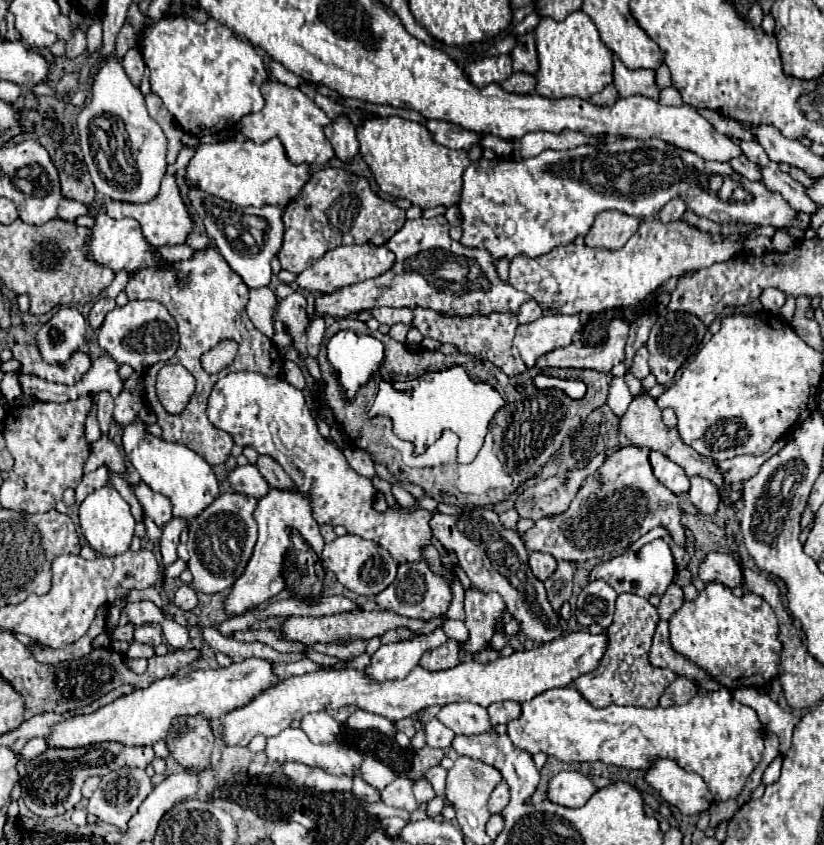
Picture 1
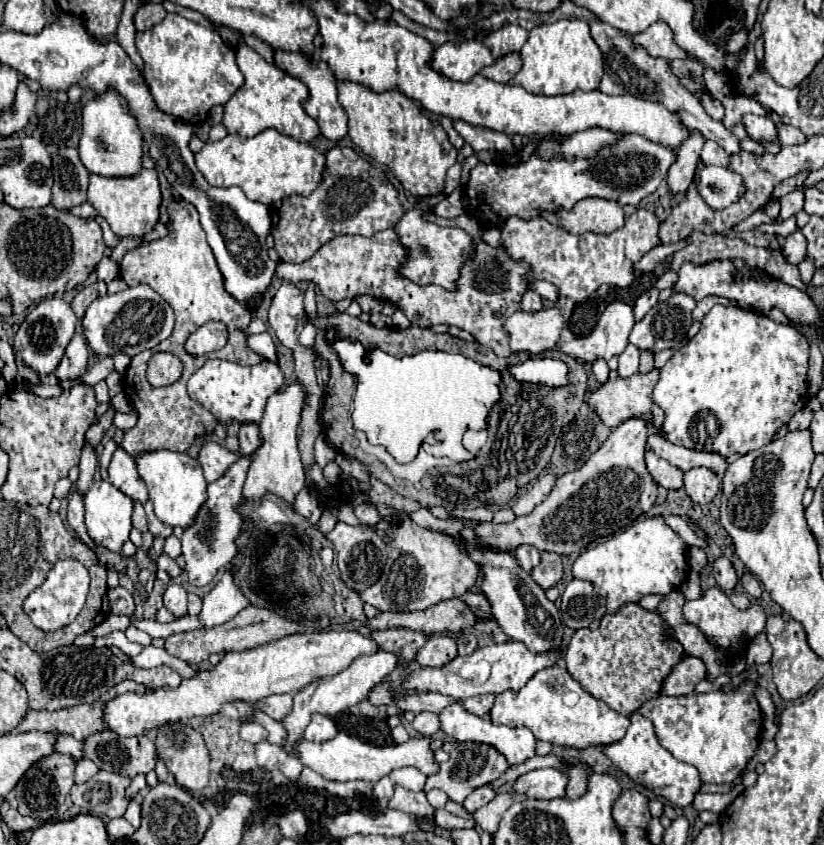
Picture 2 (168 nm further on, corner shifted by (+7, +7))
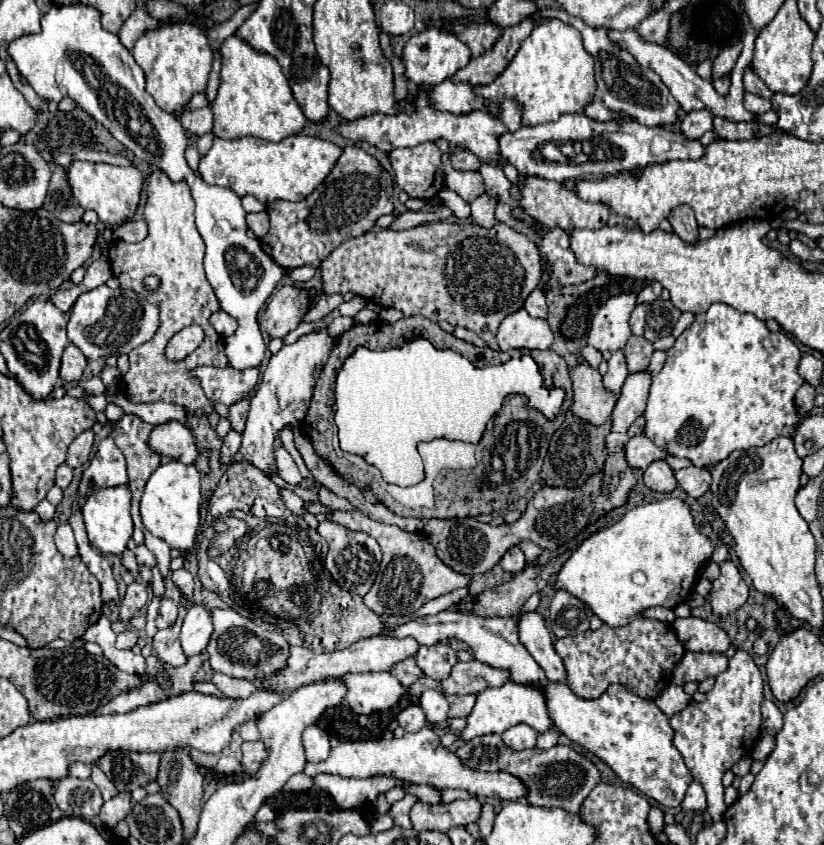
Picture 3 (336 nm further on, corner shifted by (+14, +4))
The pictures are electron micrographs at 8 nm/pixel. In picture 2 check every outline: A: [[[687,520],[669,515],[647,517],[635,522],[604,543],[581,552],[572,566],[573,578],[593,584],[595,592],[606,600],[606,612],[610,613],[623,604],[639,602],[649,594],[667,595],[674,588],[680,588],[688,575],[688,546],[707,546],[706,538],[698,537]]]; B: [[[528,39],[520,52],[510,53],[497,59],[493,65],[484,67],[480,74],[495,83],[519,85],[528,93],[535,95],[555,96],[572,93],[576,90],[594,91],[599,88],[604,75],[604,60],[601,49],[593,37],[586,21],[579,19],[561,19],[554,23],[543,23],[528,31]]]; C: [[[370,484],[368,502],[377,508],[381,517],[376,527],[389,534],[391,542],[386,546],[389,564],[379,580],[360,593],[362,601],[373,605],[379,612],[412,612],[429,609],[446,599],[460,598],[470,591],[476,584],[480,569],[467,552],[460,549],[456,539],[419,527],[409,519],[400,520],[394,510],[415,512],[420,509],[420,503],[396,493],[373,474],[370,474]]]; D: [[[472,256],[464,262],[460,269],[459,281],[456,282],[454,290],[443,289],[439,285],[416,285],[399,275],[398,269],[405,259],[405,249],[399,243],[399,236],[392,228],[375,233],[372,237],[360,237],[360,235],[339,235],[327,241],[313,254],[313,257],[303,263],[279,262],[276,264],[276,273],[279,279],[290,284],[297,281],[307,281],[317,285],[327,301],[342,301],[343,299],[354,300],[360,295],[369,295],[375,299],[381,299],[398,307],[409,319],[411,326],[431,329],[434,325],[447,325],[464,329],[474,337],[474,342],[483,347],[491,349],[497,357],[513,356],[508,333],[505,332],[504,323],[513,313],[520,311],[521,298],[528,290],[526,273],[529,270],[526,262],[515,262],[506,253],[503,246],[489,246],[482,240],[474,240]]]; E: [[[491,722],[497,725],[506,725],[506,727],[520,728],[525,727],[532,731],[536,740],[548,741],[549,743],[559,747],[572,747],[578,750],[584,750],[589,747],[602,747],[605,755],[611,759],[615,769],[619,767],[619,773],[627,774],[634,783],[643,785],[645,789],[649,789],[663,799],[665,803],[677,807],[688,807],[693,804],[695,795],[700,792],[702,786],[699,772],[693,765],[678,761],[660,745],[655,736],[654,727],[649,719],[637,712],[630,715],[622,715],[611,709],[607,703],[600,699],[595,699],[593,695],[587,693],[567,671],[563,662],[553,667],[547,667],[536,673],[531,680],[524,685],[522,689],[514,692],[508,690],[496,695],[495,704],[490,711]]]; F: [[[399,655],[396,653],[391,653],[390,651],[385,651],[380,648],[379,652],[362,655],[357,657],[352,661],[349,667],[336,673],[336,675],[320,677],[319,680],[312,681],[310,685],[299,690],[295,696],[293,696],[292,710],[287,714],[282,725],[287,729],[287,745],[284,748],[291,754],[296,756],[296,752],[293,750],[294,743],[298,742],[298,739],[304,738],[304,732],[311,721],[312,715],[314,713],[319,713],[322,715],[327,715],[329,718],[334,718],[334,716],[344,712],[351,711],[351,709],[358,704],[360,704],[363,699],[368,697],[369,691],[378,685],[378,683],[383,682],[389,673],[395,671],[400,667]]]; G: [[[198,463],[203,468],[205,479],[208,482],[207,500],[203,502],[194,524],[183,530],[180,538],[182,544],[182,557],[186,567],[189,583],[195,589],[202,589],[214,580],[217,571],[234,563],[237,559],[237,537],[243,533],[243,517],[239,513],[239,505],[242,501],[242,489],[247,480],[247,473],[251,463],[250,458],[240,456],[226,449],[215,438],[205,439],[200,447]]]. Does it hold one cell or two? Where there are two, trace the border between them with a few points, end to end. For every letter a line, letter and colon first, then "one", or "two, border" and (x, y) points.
A: two, border (664, 517), (663, 521), (687, 546)
B: two, border (520, 52), (521, 66), (511, 78), (510, 83)
C: one
D: one
E: two, border (632, 714), (622, 738), (611, 744), (601, 746)
F: one
G: two, border (240, 456), (220, 477), (208, 483)

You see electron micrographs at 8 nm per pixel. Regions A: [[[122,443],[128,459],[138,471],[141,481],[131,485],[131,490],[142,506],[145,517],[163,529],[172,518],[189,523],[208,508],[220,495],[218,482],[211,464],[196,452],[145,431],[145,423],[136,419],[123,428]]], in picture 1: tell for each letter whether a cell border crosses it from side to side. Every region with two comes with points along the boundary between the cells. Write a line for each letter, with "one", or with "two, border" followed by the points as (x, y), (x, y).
A: two, border (141, 481), (154, 491), (161, 493), (169, 501), (173, 517)

